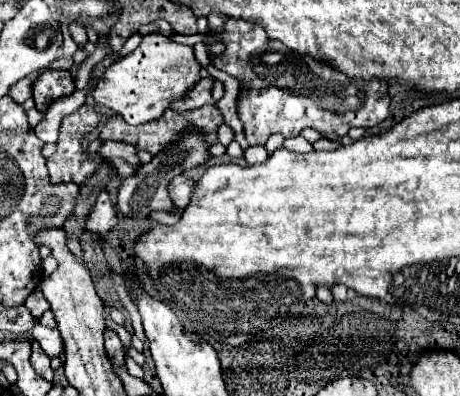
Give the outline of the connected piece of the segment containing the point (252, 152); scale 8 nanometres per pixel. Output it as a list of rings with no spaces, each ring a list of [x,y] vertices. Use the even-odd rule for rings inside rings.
[[[247,147],[243,151],[243,157],[245,157],[247,165],[255,165],[255,163],[263,163],[269,155],[267,155],[265,147]]]

